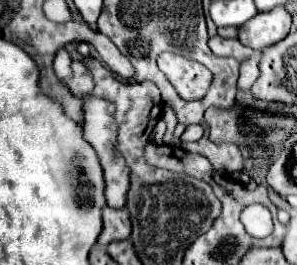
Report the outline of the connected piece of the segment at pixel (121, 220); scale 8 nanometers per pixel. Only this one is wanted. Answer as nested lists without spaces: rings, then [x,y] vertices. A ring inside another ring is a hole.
[[[103,206],[103,232],[99,234],[97,244],[109,246],[115,240],[127,240],[131,236],[131,222],[127,208],[115,210],[111,206]]]

